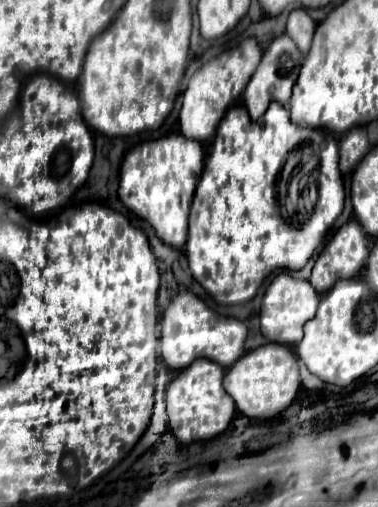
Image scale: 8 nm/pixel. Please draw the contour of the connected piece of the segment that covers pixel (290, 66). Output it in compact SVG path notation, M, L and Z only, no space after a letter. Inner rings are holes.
M281 34L277 36L269 48L265 50L263 58L261 58L261 64L257 66L257 72L251 76L245 92L243 92L243 100L245 100L245 108L249 110L249 116L251 120L257 120L261 118L261 112L265 112L265 108L269 106L269 102L277 100L281 104L285 104L289 98L291 98L291 88L299 76L299 68L301 68L301 62L303 62L303 54L299 52L297 44L287 36L287 34Z

